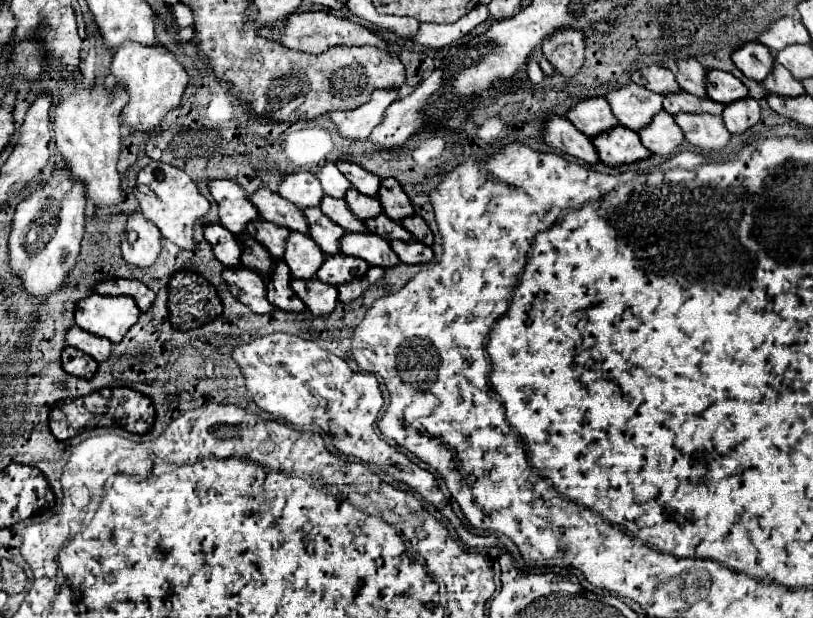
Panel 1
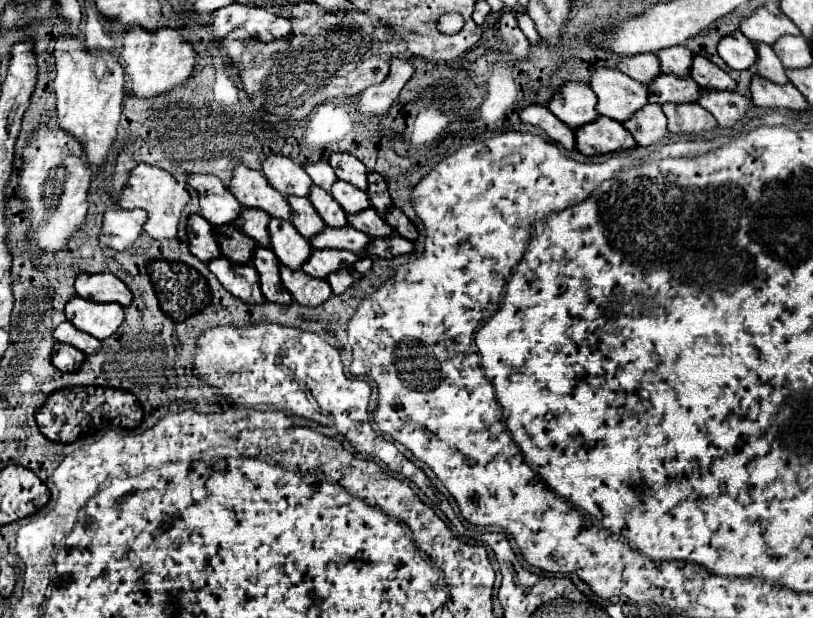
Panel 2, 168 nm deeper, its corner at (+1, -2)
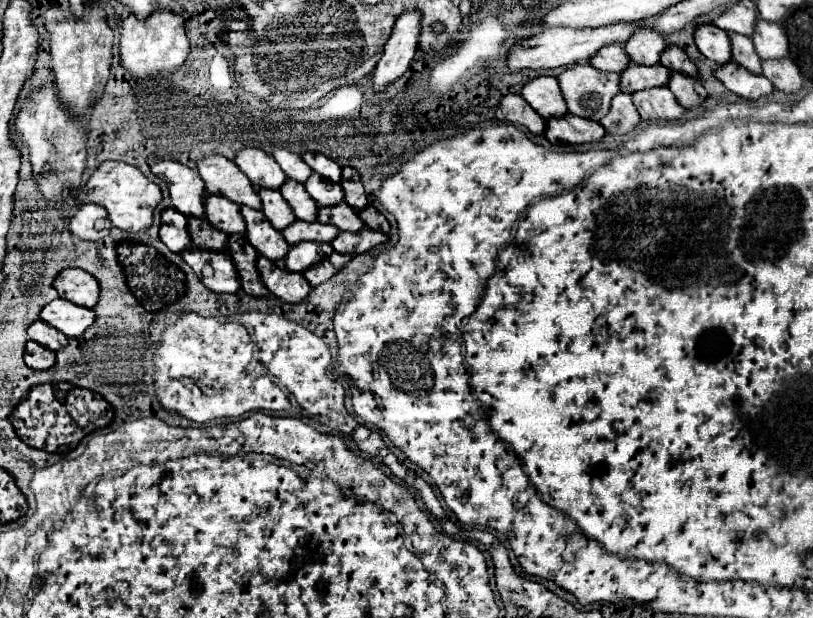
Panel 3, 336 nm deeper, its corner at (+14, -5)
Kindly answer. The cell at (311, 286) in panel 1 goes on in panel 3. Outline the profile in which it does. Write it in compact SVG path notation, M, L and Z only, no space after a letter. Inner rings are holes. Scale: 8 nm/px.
M261 254L257 258L257 270L259 270L261 282L265 284L265 288L277 298L281 298L283 302L301 302L307 298L311 290L303 274L281 270Z

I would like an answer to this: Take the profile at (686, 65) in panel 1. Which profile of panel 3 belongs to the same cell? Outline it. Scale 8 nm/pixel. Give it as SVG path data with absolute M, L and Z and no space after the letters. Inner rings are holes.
M641 26L633 36L623 44L629 58L637 64L659 64L659 56L665 50L665 40L651 26Z

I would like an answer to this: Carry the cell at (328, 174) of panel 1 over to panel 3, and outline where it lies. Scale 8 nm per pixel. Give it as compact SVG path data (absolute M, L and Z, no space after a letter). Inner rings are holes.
M275 148L271 152L271 156L281 166L281 170L287 174L287 178L293 178L297 182L305 182L311 176L311 168L301 160L299 154L293 154L285 148Z

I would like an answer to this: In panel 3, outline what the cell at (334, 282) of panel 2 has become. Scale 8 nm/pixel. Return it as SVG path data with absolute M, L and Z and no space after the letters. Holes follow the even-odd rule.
M329 258L319 260L315 266L311 266L311 268L307 268L307 270L303 272L303 276L309 280L311 286L319 286L319 284L327 282L327 280L329 280L331 276L335 276L335 274L337 274L337 268L331 264Z

